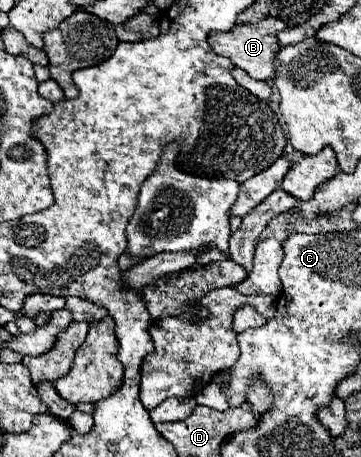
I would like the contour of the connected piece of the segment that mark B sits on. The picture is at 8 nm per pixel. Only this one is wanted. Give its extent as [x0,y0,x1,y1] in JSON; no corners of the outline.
[208,18,286,80]

